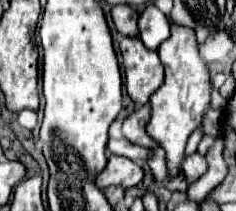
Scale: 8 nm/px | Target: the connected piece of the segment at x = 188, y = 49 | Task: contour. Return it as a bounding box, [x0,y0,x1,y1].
[147,24,211,176]

